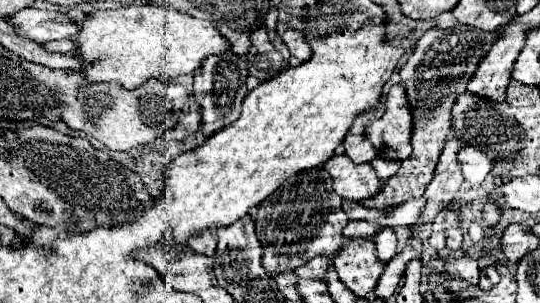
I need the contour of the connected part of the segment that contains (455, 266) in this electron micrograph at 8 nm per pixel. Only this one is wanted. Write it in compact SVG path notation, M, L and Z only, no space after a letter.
M447 257L445 261L445 273L451 277L459 277L469 281L469 285L479 285L479 265L471 257Z

